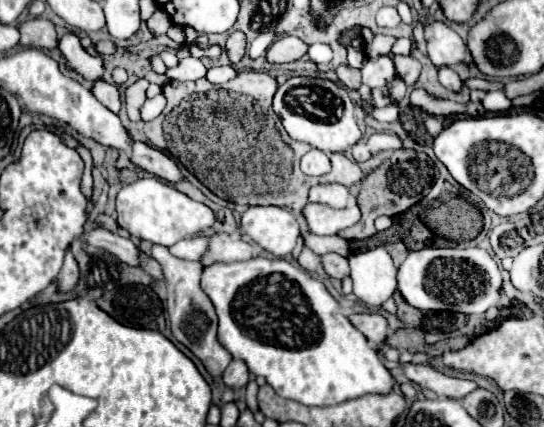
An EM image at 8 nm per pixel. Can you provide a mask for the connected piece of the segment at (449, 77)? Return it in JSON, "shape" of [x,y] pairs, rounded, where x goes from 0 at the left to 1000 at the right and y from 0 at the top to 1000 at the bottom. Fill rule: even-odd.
{"shape":[[[811,159],[811,164],[807,164],[807,192],[811,192],[822,211],[829,211],[829,215],[836,215],[836,220],[844,220],[847,206],[851,206],[851,187],[847,187],[844,173],[833,169],[829,159]]]}

